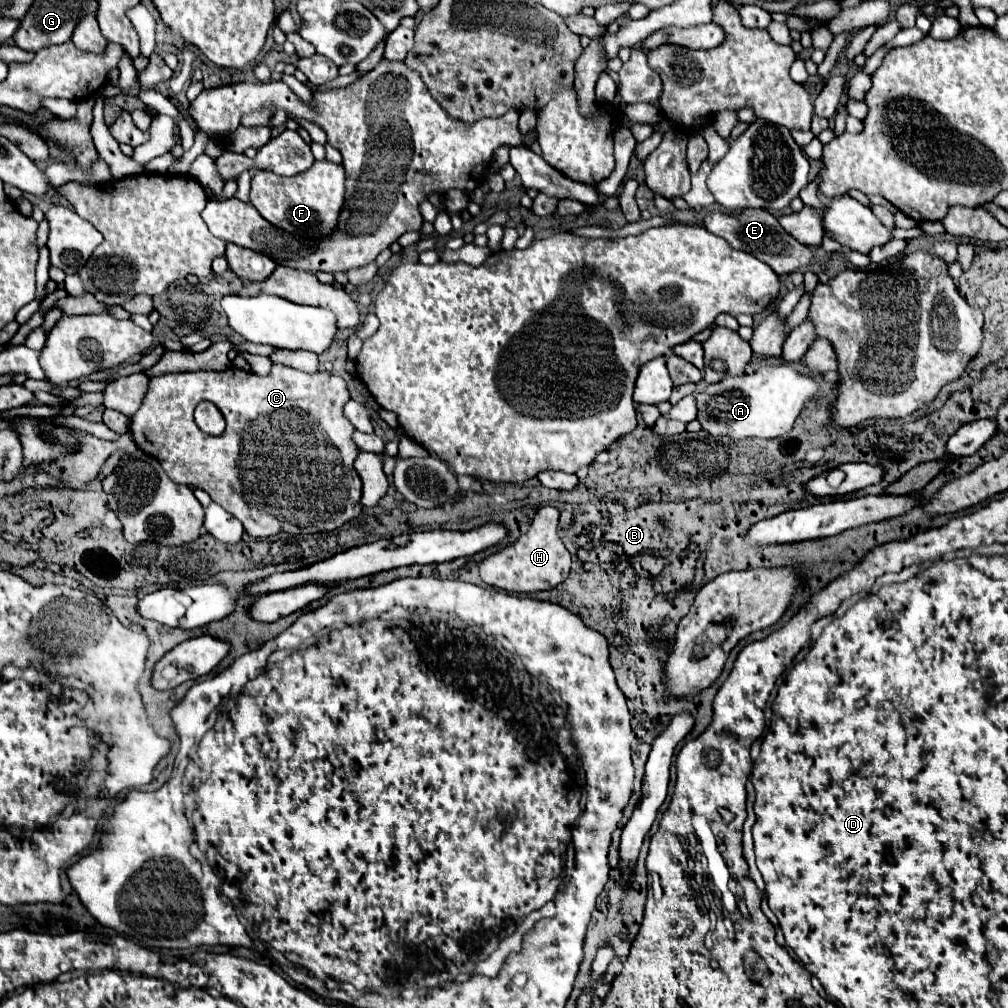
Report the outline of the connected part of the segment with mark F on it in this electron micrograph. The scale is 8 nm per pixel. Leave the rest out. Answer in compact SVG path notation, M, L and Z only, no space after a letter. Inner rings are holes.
M316 160L308 170L284 178L270 170L260 170L252 178L250 202L274 226L296 234L300 238L324 238L338 226L338 216L344 206L346 174L342 164L330 160Z

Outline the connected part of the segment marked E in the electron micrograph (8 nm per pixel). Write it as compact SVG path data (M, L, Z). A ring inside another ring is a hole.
M750 208L750 210L742 210L740 214L726 214L726 212L714 210L714 212L708 212L704 216L704 228L710 230L712 234L718 234L724 240L728 240L732 244L732 248L750 252L758 260L766 262L778 276L780 274L790 274L790 272L798 270L800 266L806 266L810 262L810 258L812 258L810 248L800 244L798 240L794 240L778 224L778 220L770 212L766 212L766 210Z

